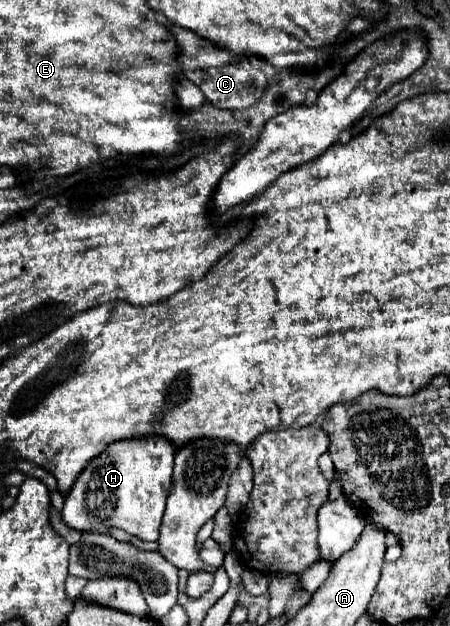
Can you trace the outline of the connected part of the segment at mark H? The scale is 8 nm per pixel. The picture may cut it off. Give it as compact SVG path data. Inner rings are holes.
M119 439L89 461L81 477L65 495L63 521L77 531L105 531L117 527L141 541L157 541L165 499L171 487L175 447L169 439Z

